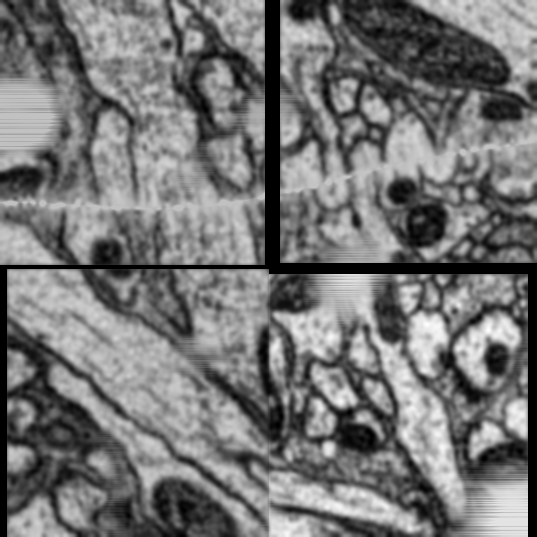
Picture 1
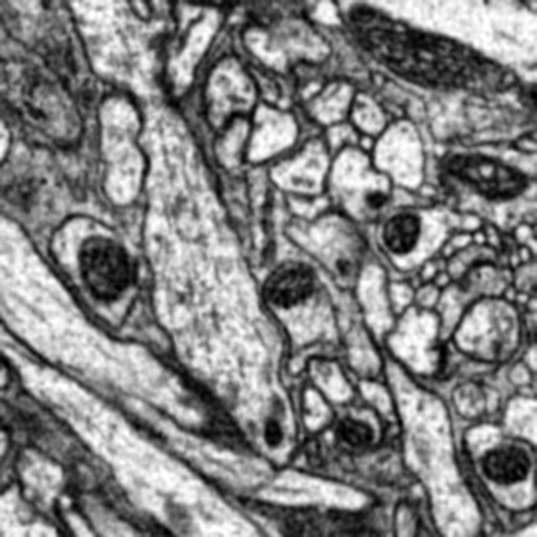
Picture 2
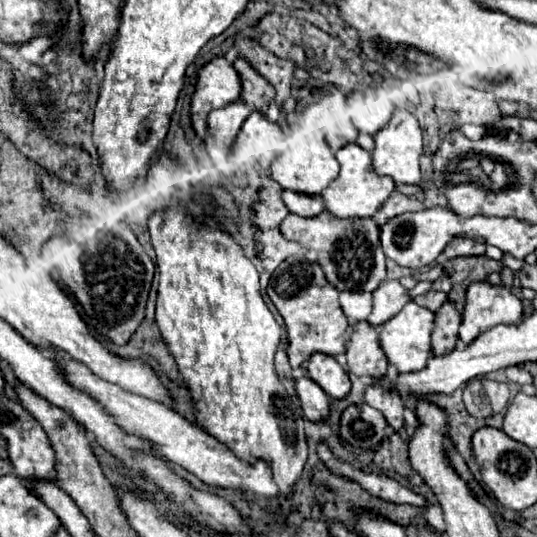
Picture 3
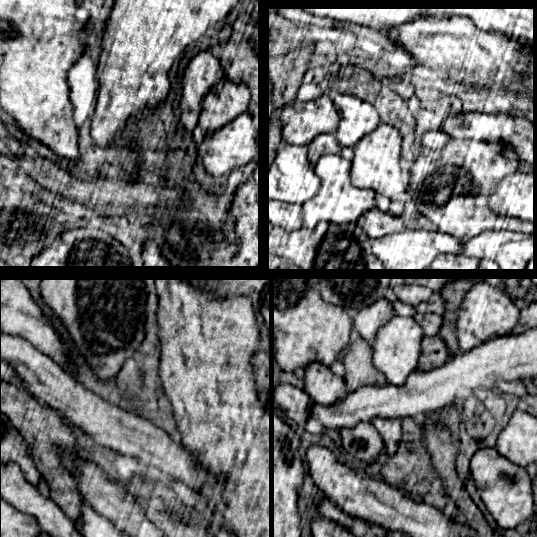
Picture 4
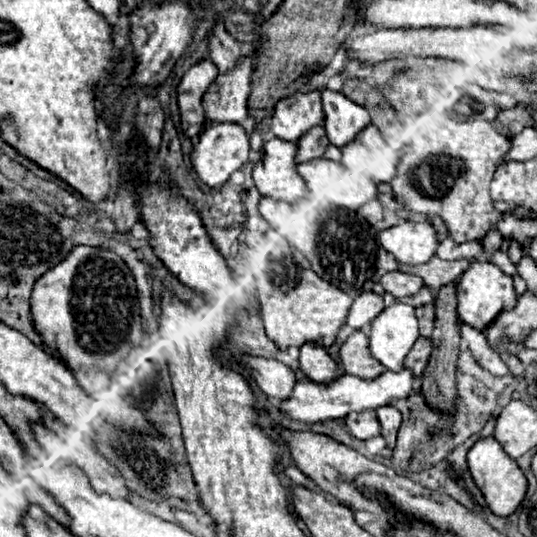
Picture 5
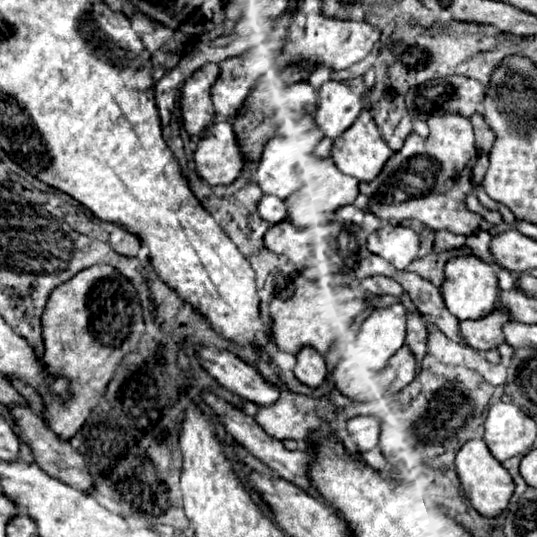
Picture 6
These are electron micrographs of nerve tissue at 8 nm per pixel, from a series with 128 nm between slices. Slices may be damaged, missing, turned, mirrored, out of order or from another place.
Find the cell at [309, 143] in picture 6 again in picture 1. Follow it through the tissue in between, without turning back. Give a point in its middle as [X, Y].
[354, 127]

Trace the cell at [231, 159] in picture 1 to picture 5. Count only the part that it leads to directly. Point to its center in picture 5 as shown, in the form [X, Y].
[227, 101]

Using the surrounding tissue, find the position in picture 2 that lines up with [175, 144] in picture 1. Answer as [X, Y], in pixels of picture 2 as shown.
[187, 147]

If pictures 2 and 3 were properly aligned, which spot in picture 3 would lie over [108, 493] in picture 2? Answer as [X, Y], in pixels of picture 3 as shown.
[114, 490]

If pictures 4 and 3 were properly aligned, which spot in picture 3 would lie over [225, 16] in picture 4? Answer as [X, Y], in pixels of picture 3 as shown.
[230, 22]

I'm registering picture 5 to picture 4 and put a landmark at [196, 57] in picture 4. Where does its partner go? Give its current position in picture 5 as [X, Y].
[202, 65]

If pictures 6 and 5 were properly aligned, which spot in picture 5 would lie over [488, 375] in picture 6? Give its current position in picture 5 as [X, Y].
[495, 376]

